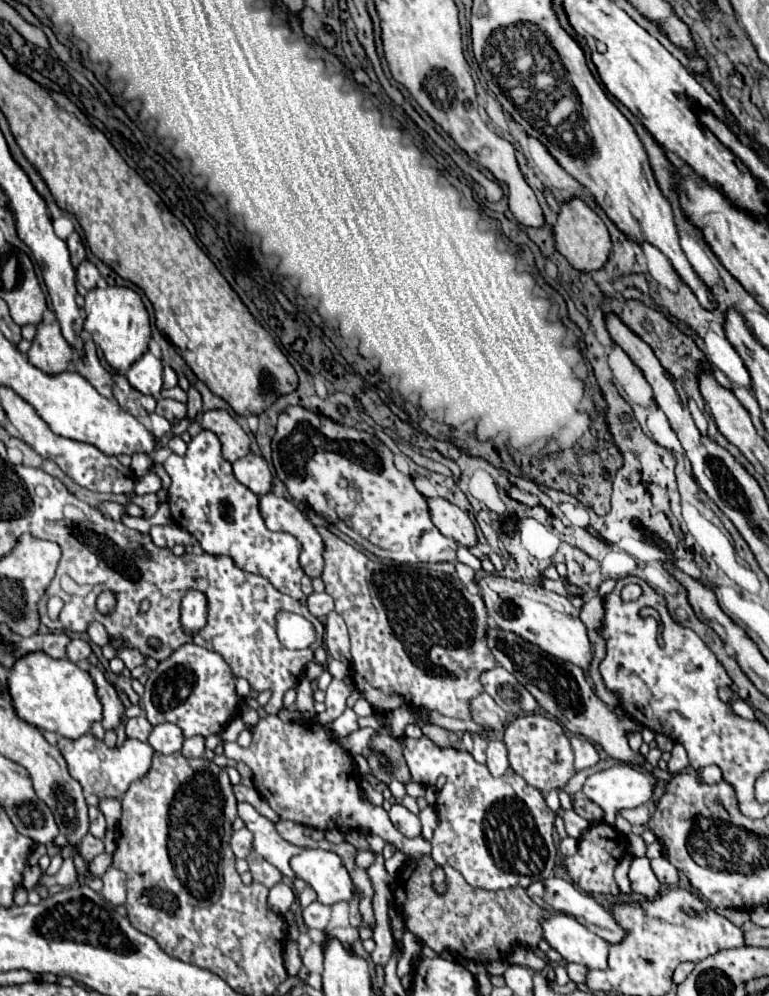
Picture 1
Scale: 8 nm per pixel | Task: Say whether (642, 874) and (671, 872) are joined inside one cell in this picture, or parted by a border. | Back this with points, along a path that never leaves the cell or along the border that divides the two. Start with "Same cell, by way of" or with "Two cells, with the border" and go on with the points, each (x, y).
Two cells, with the border (651, 861), (651, 868), (654, 872), (654, 875), (656, 875), (658, 881), (660, 881), (660, 883), (662, 883), (662, 885), (665, 888)

